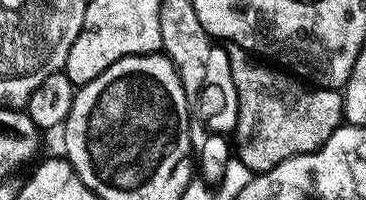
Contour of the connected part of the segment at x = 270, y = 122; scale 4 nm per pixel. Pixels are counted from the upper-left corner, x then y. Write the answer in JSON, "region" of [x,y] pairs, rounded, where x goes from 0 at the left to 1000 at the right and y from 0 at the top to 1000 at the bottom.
{"region":[[[642,210],[615,215],[615,240],[650,485],[645,790],[689,870],[738,855],[754,820],[811,770],[858,765],[923,630],[937,625],[937,475],[926,455],[850,440],[768,345],[735,350],[713,330],[727,320]]]}

